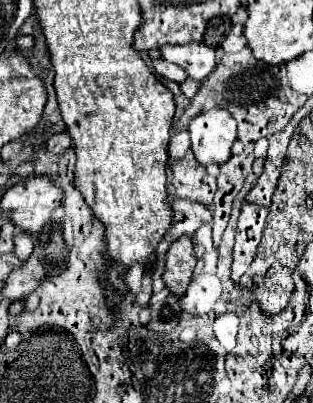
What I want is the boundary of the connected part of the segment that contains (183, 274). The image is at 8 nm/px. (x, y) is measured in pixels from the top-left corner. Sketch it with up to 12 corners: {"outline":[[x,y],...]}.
{"outline":[[190,236],[166,252],[164,282],[182,296],[198,258]]}

